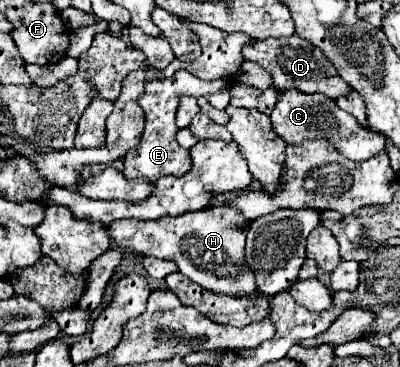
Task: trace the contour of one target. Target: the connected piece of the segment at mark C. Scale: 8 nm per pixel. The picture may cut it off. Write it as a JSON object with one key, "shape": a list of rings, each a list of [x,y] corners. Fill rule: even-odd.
{"shape":[[[284,90],[278,94],[278,102],[270,116],[274,132],[288,144],[302,144],[304,140],[326,138],[336,144],[338,152],[354,162],[362,162],[384,148],[384,136],[362,128],[354,116],[346,114],[336,106],[334,100],[324,94],[298,94],[298,90]]]}

